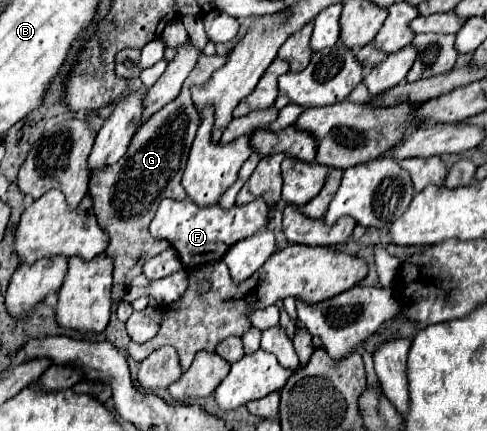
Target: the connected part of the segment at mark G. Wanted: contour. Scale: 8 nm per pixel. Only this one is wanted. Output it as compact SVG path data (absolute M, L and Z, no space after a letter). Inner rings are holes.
M202 54L198 58L198 64L186 78L182 92L136 130L126 154L116 164L106 166L104 170L96 172L90 178L88 192L94 202L94 214L96 214L98 226L110 238L104 254L110 256L114 262L116 280L112 288L112 298L118 298L120 294L126 292L128 284L132 282L132 276L138 274L136 270L140 268L144 258L152 258L160 254L162 250L170 248L168 240L154 240L148 232L148 226L158 208L160 198L174 198L174 200L186 198L180 178L186 166L192 140L200 124L194 102L192 102L192 86L204 86L210 80L210 76L226 64L226 60L228 60L228 54L226 56Z

